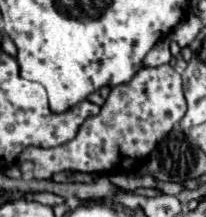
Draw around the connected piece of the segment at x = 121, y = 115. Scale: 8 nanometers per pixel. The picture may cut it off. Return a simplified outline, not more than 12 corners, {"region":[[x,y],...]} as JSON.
{"region":[[142,68],[36,178],[138,164],[186,114],[180,74]]}

